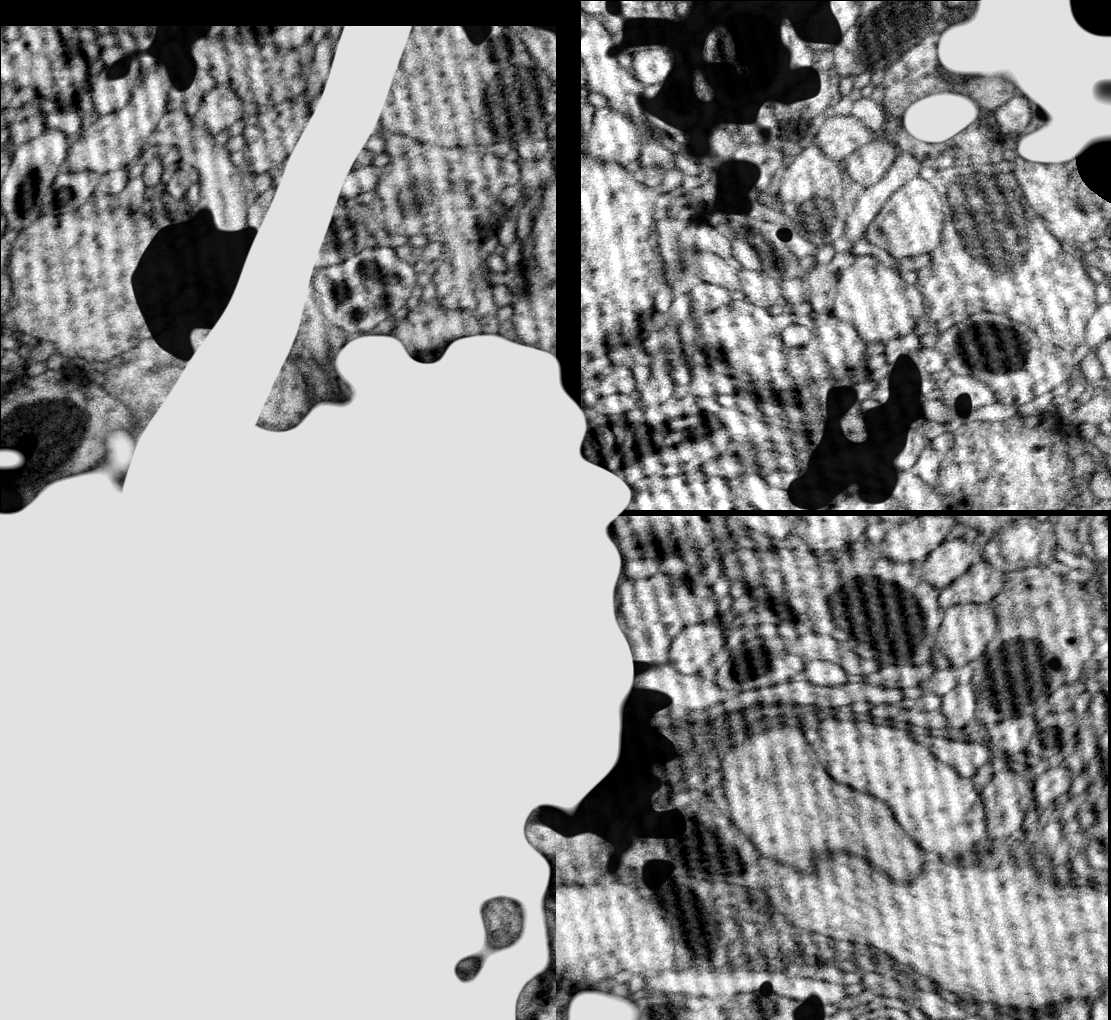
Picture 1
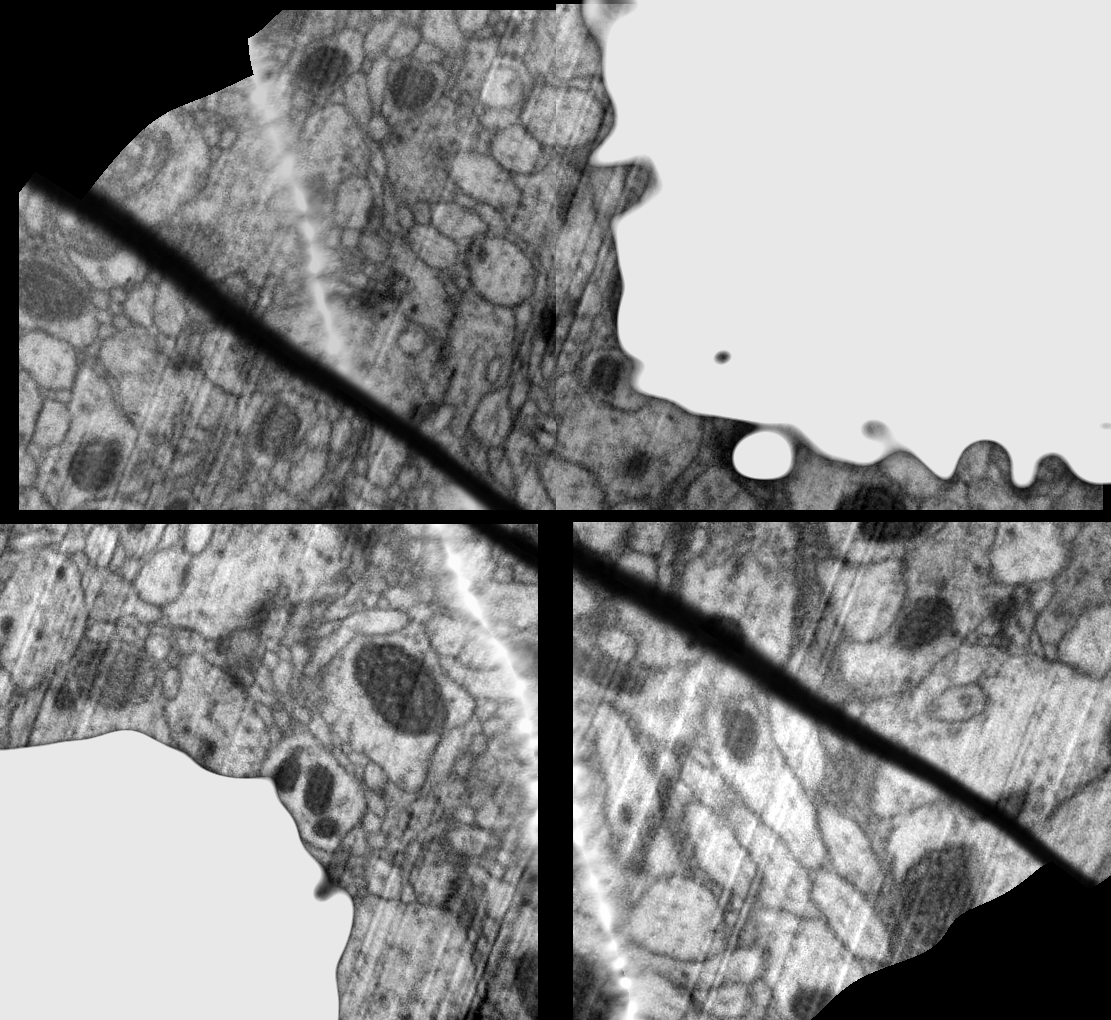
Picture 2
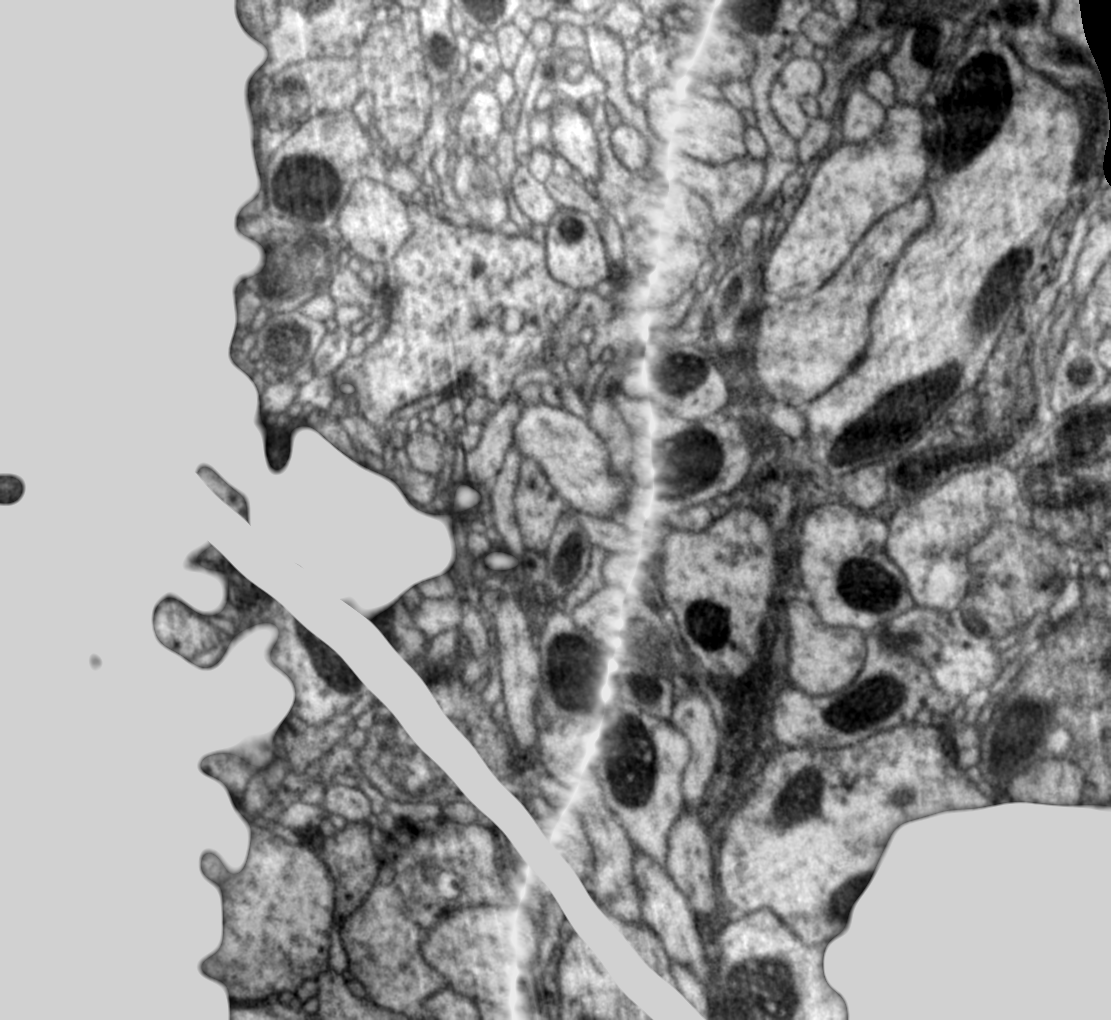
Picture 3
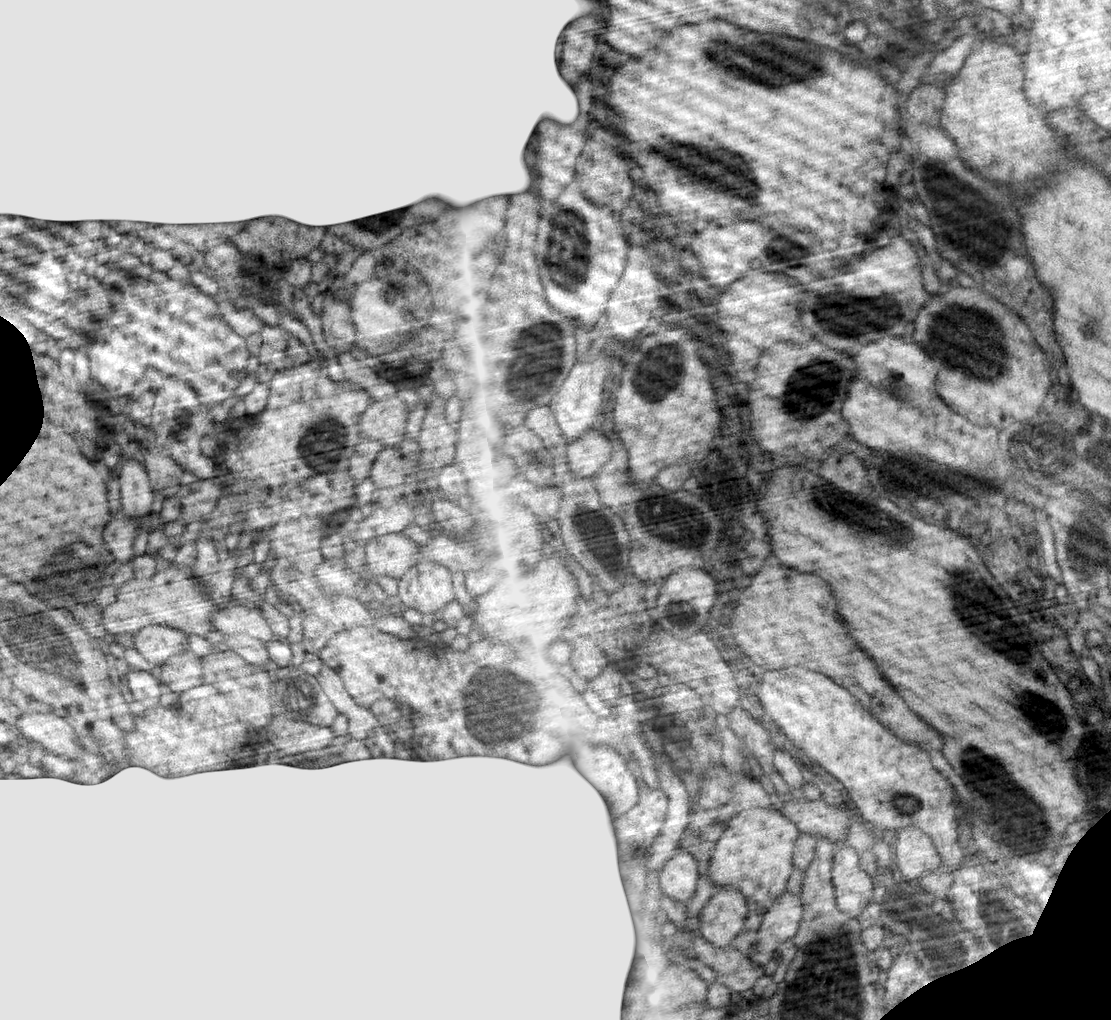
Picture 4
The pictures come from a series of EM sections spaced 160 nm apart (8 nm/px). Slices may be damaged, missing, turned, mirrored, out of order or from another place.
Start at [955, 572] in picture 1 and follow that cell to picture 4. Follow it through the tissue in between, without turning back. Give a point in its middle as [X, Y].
[677, 878]

